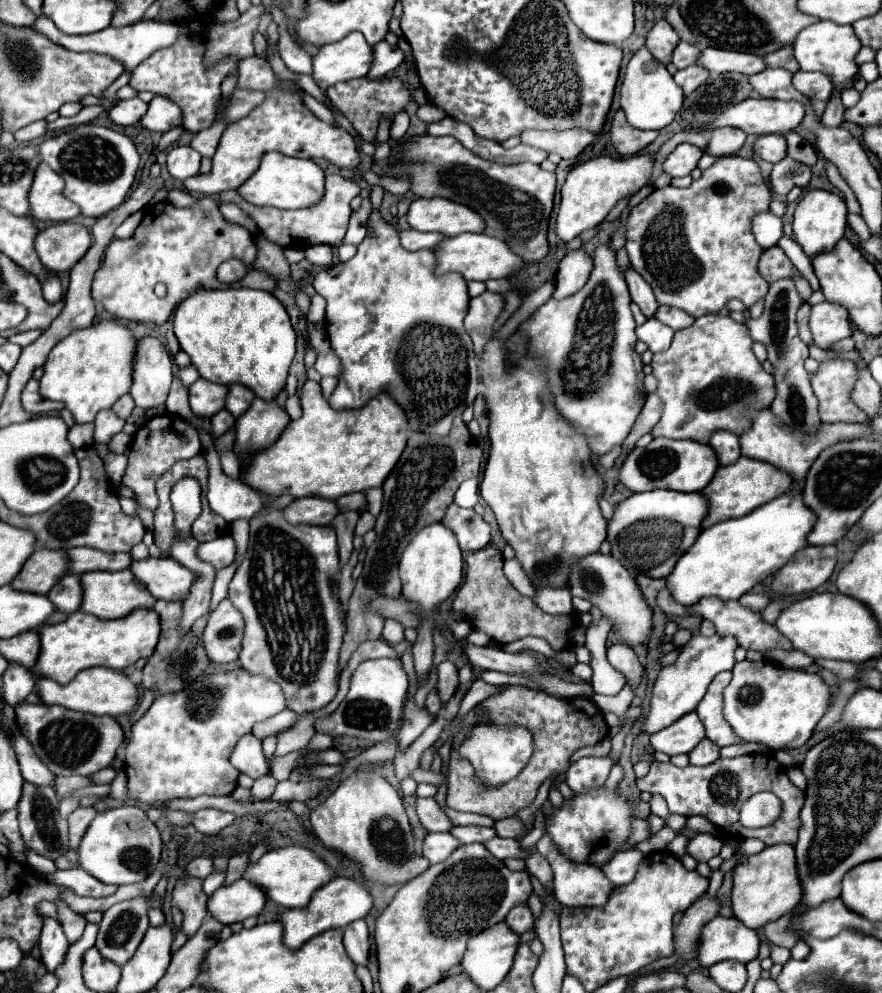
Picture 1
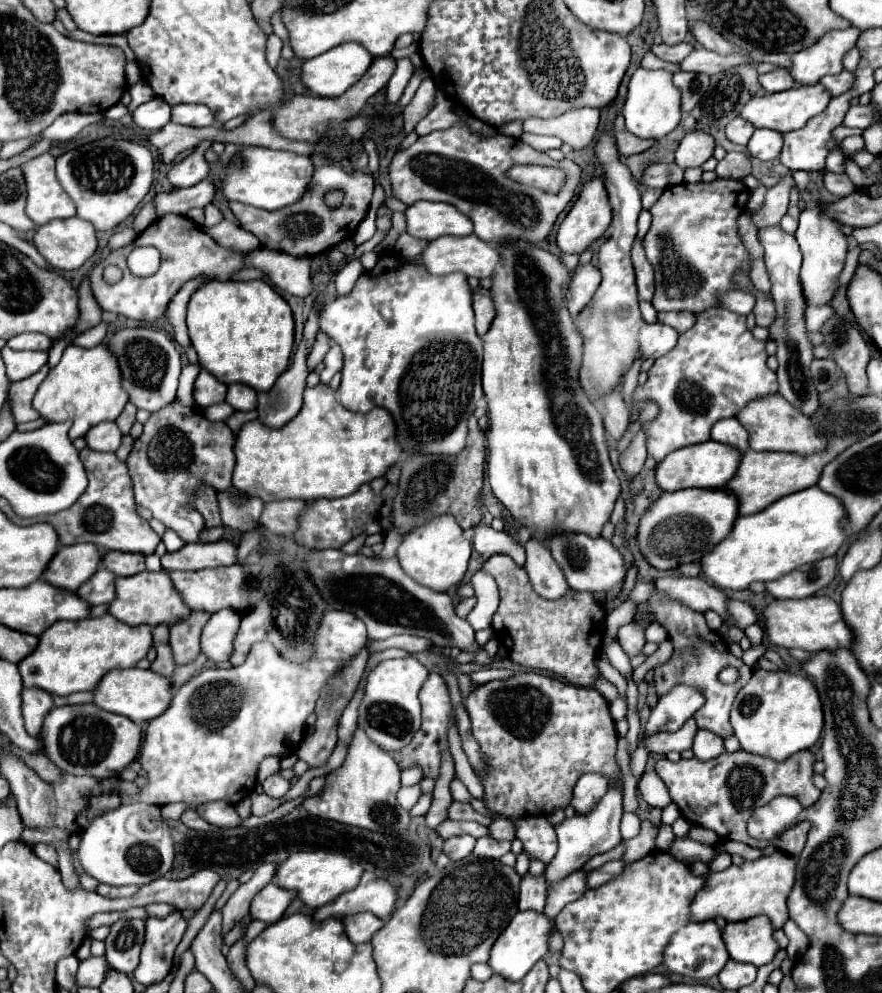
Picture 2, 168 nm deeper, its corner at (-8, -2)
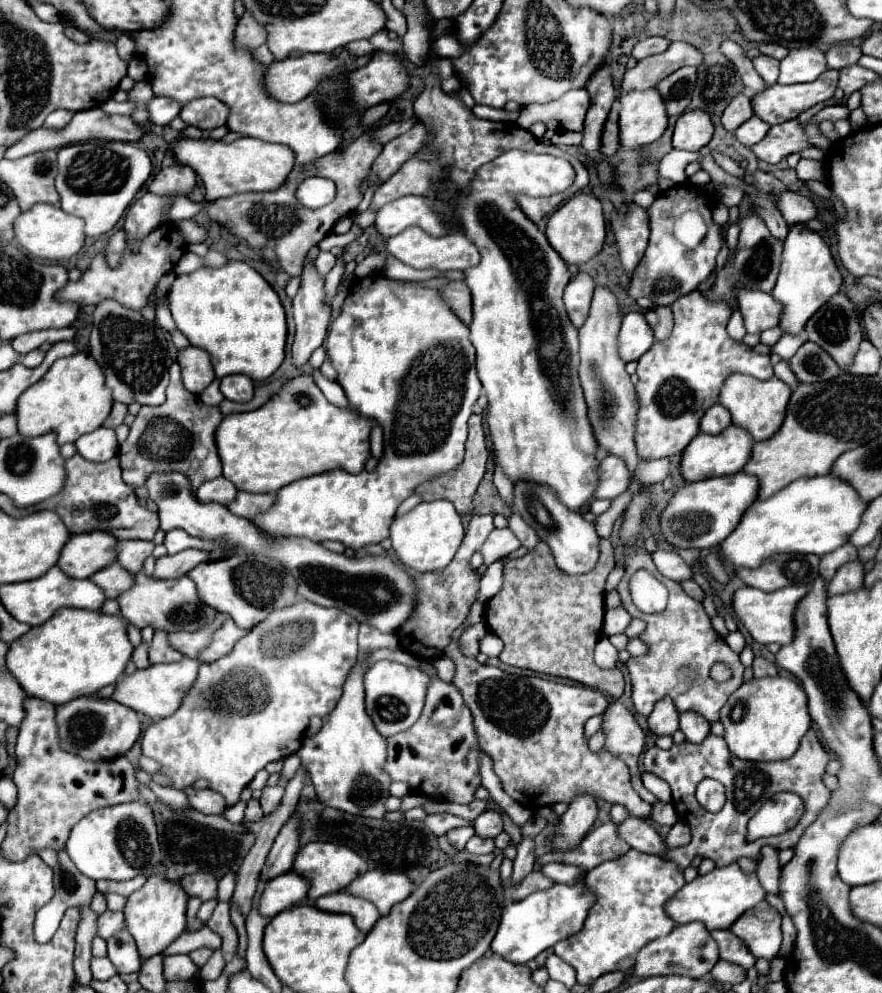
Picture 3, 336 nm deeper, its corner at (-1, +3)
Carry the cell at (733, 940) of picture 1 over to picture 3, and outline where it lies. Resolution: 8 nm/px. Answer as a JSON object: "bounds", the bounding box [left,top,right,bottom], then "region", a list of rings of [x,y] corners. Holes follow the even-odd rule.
{"bounds":[730,903,782,959],"region":[[[760,903],[754,909],[746,911],[744,917],[740,917],[730,931],[736,933],[742,941],[746,941],[750,953],[758,959],[774,959],[778,957],[780,943],[782,943],[782,929],[780,929],[782,915],[770,905]]]}

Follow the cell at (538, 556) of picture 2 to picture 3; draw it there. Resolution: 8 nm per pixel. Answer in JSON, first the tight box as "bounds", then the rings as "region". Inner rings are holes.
{"bounds":[508,513,538,549],"region":[[[512,513],[510,519],[508,519],[508,523],[510,523],[512,533],[520,539],[520,543],[522,543],[524,547],[528,547],[528,549],[534,549],[534,547],[536,547],[538,535],[534,533],[534,529],[532,529],[530,525],[526,525],[526,523],[522,521],[522,517],[520,517],[518,513]]]}

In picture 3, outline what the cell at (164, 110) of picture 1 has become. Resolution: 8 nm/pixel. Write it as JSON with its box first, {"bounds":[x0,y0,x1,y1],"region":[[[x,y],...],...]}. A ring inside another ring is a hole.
{"bounds":[180,97,228,131],"region":[[[214,97],[194,99],[186,103],[180,111],[180,119],[188,125],[194,125],[202,131],[212,131],[216,127],[226,125],[228,121],[228,105]]]}

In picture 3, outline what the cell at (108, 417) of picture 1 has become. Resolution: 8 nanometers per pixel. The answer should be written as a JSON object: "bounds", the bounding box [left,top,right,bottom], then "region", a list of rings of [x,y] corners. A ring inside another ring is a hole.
{"bounds":[74,427,118,463],"region":[[[100,427],[92,433],[82,435],[74,445],[84,459],[96,461],[96,463],[108,461],[118,453],[116,433],[114,433],[114,429],[108,429],[108,427]]]}

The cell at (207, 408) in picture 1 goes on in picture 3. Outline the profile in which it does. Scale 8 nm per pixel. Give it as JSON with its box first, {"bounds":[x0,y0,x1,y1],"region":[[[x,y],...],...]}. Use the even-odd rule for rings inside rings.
{"bounds":[176,345,214,395],"region":[[[188,345],[186,349],[178,351],[176,361],[182,367],[182,381],[190,393],[200,395],[214,381],[210,355],[204,349]]]}

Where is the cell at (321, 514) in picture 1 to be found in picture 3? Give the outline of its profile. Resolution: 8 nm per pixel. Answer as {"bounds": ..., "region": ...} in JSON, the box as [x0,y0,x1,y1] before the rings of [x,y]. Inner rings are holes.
{"bounds":[228,491,274,519],"region":[[[238,491],[236,501],[232,501],[232,505],[228,505],[228,509],[230,509],[234,515],[238,515],[238,517],[254,519],[258,513],[266,511],[268,507],[272,507],[272,503],[274,503],[274,495],[272,495],[272,493],[254,495],[254,493]]]}

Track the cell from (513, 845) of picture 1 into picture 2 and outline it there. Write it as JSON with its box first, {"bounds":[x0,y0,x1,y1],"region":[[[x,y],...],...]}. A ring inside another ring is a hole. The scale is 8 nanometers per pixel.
{"bounds":[473,836,511,858],"region":[[[485,836],[485,838],[477,840],[473,854],[481,856],[481,858],[501,858],[509,850],[511,850],[511,842],[499,842],[491,836]]]}

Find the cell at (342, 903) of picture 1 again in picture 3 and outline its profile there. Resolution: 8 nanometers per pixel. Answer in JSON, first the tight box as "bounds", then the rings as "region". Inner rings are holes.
{"bounds":[348,871,412,915],"region":[[[368,871],[348,887],[350,893],[356,897],[364,897],[372,901],[382,915],[388,915],[390,909],[404,901],[412,891],[412,881],[402,873],[382,873],[382,871]]]}

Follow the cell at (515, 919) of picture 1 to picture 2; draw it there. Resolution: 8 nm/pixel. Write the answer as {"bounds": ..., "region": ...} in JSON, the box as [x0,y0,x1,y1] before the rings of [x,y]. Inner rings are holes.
{"bounds":[519,874,547,912],"region":[[[525,874],[521,880],[521,894],[519,894],[519,910],[535,910],[543,912],[545,908],[545,896],[547,886],[545,878],[535,878],[531,874]]]}

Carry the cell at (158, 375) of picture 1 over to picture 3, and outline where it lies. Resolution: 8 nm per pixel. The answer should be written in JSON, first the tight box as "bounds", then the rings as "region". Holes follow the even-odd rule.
{"bounds":[90,301,172,405],"region":[[[100,301],[94,309],[94,323],[90,331],[90,355],[98,361],[106,375],[106,387],[112,389],[114,401],[160,405],[166,397],[168,369],[172,359],[168,355],[168,341],[164,329],[156,321],[146,321],[140,311],[126,309],[118,301]]]}

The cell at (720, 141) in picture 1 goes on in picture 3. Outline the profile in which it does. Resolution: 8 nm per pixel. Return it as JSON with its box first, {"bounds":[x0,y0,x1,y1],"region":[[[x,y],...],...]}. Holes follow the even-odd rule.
{"bounds":[722,93,754,131],"region":[[[738,93],[722,113],[722,125],[726,131],[734,131],[754,115],[752,101],[746,93]]]}

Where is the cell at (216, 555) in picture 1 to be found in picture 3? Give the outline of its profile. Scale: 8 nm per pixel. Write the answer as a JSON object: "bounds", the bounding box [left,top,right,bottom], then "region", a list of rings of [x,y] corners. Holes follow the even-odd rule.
{"bounds":[152,549,208,579],"region":[[[186,549],[182,553],[166,555],[166,557],[158,559],[152,577],[156,577],[156,579],[176,579],[176,577],[184,577],[196,565],[206,563],[206,561],[208,561],[208,553],[196,551],[196,549]]]}

